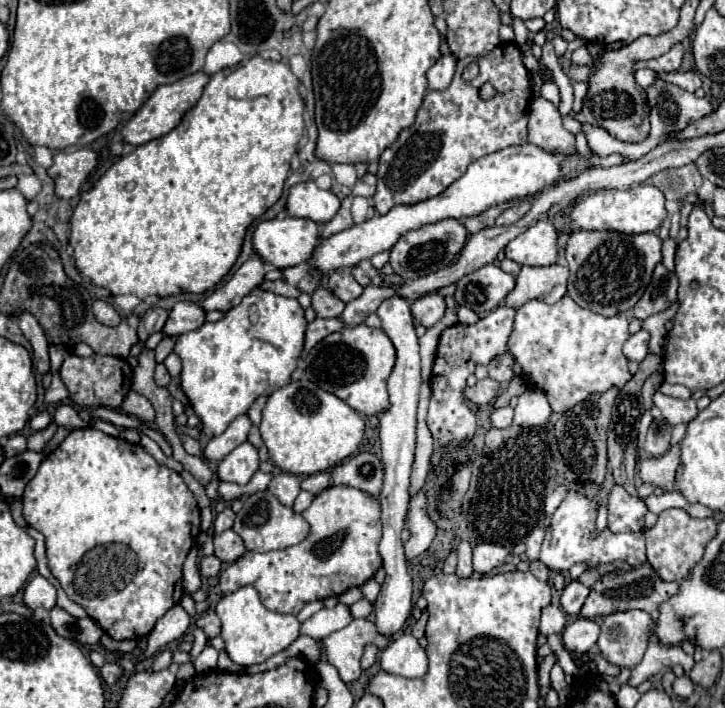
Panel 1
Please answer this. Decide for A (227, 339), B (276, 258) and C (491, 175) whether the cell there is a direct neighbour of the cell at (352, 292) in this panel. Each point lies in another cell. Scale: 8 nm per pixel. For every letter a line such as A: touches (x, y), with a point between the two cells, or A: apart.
A: apart
B: apart
C: touches (337, 269)

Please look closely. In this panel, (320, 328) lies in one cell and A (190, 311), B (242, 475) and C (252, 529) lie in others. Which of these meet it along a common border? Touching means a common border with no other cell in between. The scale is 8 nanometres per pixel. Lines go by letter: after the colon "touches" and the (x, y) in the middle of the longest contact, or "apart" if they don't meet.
A: apart
B: apart
C: apart

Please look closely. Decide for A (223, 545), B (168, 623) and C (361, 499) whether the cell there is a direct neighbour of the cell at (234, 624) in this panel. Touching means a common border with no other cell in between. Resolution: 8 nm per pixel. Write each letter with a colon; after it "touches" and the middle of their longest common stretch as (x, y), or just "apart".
A: apart
B: apart
C: touches (260, 599)

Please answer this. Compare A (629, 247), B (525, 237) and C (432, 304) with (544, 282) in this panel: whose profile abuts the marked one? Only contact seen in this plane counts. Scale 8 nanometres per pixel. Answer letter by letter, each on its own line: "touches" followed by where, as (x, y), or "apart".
A: touches (568, 277)
B: touches (540, 266)
C: apart

